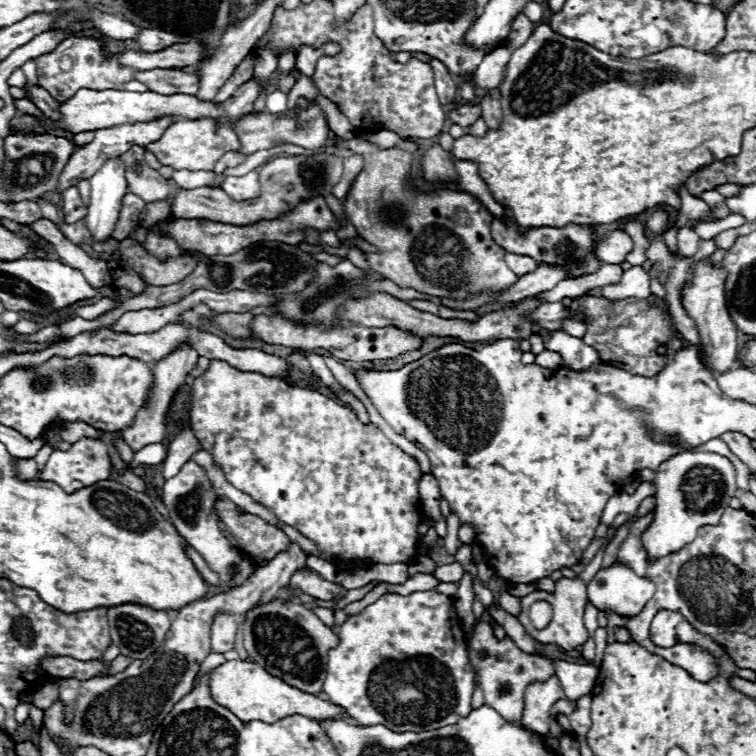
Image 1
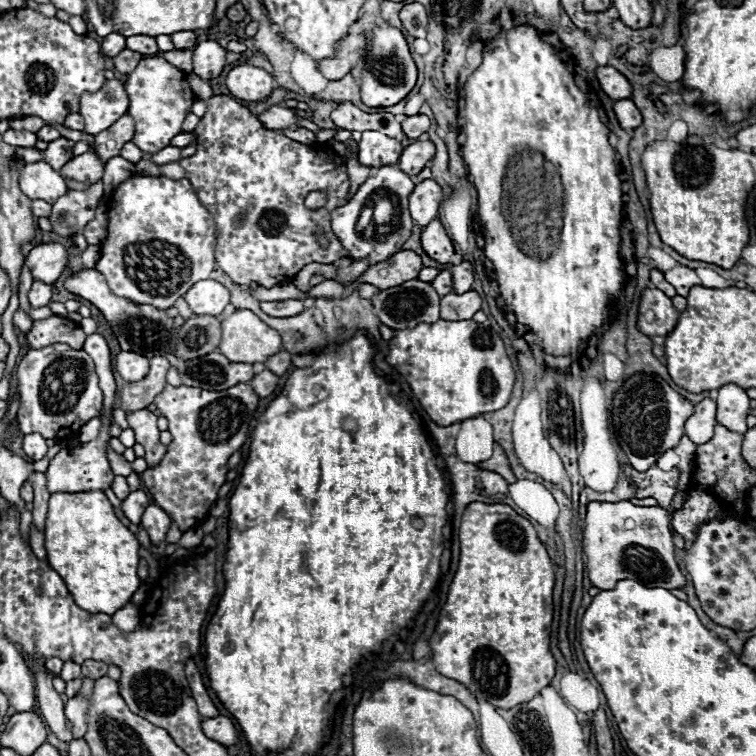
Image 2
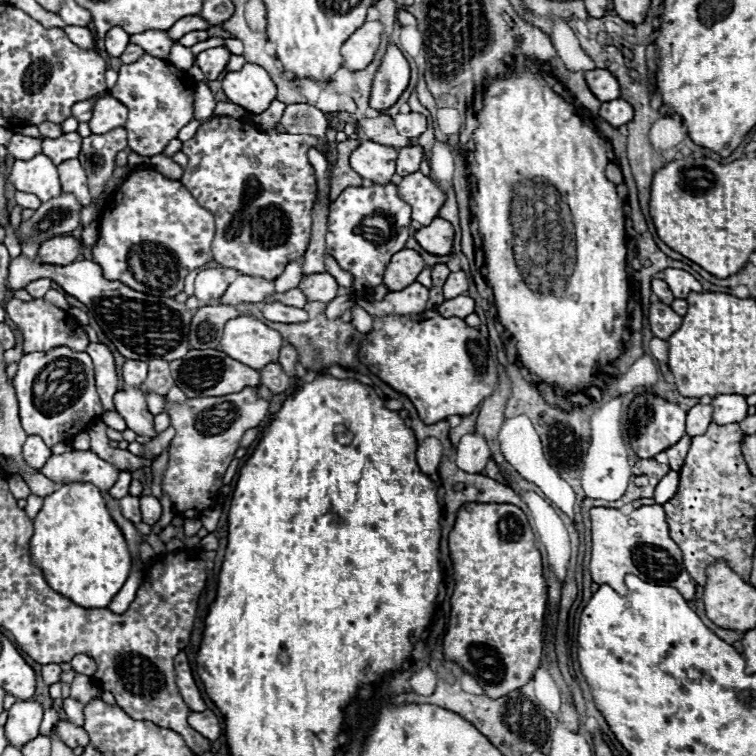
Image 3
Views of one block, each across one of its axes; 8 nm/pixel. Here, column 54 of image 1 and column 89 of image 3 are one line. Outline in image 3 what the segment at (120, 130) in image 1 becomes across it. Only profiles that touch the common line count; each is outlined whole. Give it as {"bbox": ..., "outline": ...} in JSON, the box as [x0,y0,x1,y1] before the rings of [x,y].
{"bbox":[58,158,90,206],"outline":[[[74,158],[74,160],[66,160],[66,162],[58,164],[58,174],[60,174],[60,182],[62,182],[62,192],[76,194],[78,202],[82,206],[88,206],[90,204],[88,178],[86,178],[86,172],[80,166],[80,162]]]}

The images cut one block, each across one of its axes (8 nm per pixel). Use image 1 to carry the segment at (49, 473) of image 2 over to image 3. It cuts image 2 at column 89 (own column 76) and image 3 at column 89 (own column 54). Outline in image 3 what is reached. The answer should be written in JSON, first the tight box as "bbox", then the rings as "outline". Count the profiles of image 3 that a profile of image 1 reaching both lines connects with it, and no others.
{"bbox":[40,452,120,492],"outline":[[[94,452],[52,454],[40,472],[52,482],[60,484],[88,482],[104,492],[114,486],[114,480],[118,480],[120,474],[120,470],[100,460]]]}

